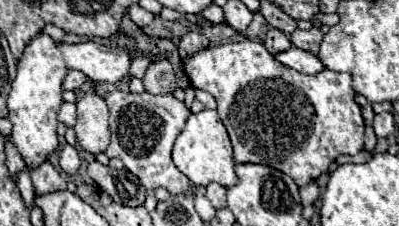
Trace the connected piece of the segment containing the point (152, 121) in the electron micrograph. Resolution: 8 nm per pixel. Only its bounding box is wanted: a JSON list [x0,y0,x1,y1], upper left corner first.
[106,91,190,195]

